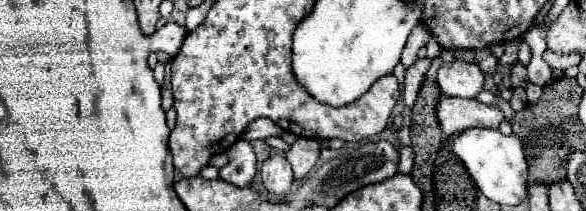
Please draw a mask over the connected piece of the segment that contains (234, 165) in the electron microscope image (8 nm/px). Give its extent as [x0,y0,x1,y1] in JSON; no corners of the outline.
[221,139,255,187]

